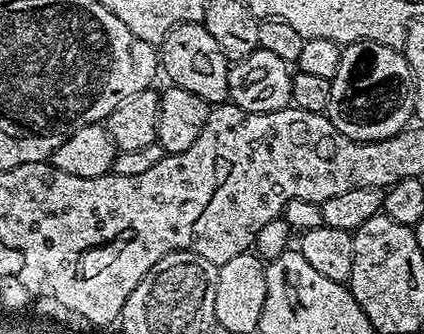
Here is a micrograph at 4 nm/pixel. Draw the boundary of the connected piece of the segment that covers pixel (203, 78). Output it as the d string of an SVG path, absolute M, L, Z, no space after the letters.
M202 22L178 23L165 36L161 44L161 71L171 78L174 86L189 89L189 93L201 97L208 105L228 102L231 67L225 53L221 53L221 45L217 45Z

